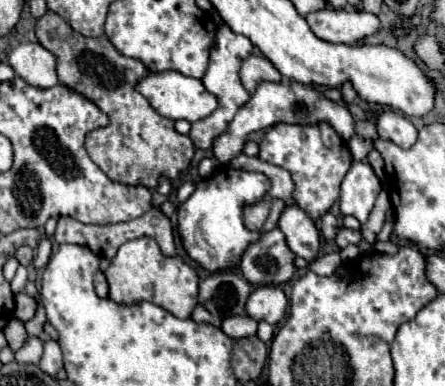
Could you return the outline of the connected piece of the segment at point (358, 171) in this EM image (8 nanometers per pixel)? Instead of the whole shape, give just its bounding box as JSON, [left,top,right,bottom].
[341,162,381,224]

